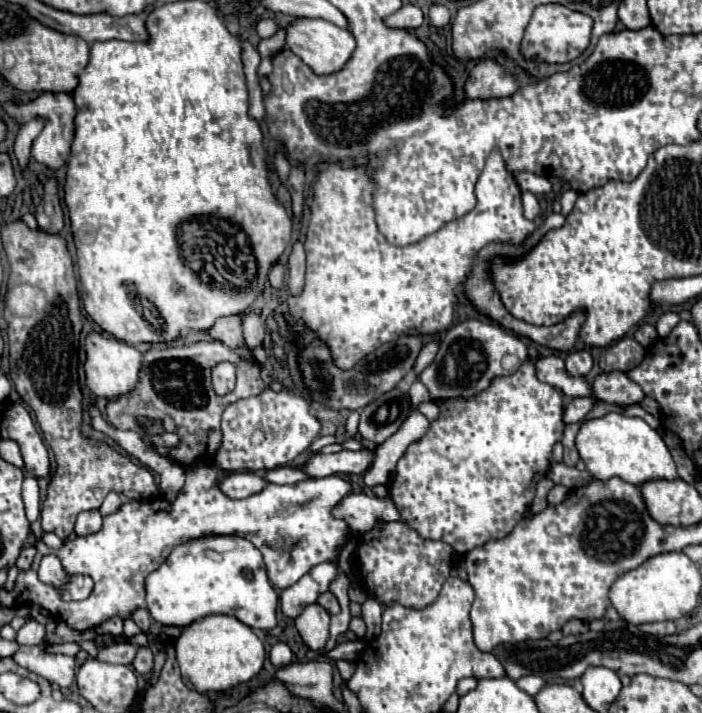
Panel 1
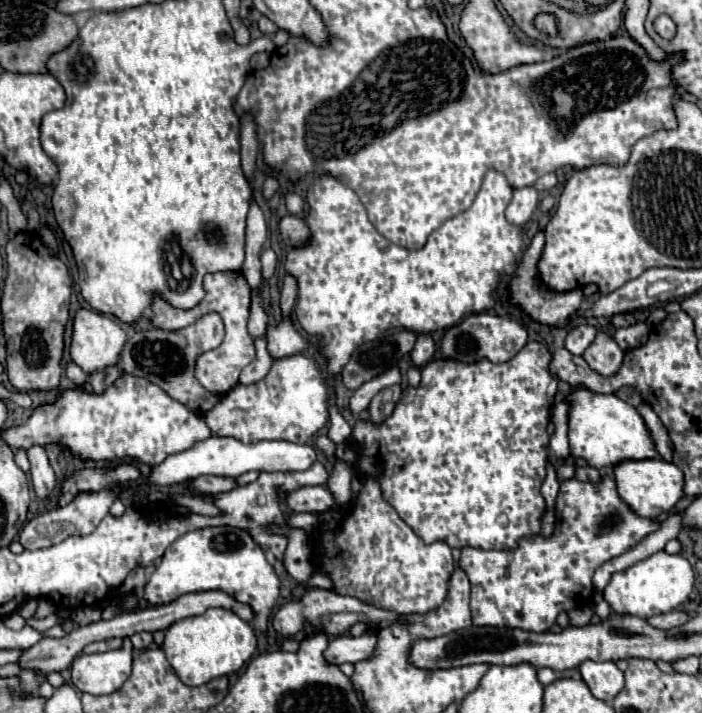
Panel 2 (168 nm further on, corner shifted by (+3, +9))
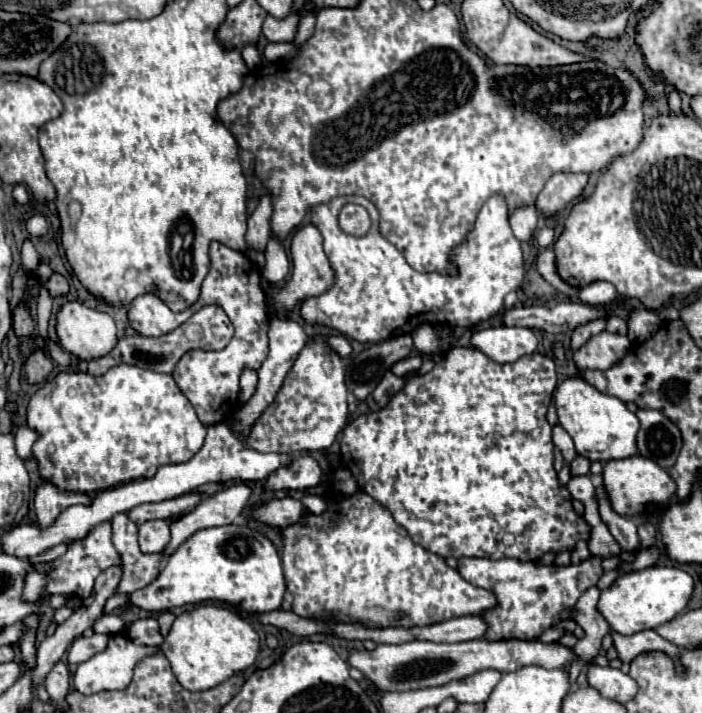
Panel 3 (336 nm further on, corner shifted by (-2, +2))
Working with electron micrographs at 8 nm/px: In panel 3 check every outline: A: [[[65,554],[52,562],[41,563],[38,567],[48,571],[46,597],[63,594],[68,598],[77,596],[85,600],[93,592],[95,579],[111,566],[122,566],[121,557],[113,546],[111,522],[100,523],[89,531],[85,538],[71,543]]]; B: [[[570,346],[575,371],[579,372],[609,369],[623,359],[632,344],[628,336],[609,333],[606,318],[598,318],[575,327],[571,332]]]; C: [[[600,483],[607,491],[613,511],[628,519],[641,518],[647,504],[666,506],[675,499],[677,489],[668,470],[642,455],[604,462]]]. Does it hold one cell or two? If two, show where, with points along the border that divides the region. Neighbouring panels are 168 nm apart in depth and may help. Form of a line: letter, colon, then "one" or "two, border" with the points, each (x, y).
A: one
B: two, border (605, 330), (601, 330), (573, 350)
C: one

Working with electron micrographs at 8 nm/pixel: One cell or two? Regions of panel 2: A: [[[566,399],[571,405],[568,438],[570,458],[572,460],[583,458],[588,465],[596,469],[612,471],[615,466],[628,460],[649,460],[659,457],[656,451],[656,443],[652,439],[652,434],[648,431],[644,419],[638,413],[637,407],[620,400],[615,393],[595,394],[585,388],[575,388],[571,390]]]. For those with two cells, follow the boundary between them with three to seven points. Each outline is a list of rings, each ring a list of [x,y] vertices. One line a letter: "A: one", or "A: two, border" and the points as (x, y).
A: one

